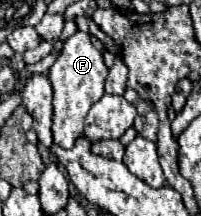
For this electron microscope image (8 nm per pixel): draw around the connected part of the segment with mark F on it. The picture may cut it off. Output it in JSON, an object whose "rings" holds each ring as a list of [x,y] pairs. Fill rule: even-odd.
{"rings":[[[77,29],[75,35],[65,41],[57,61],[49,69],[49,79],[53,85],[53,139],[61,147],[73,147],[75,139],[83,135],[83,123],[91,105],[105,93],[103,83],[107,71],[103,53],[91,43],[89,33]]]}

